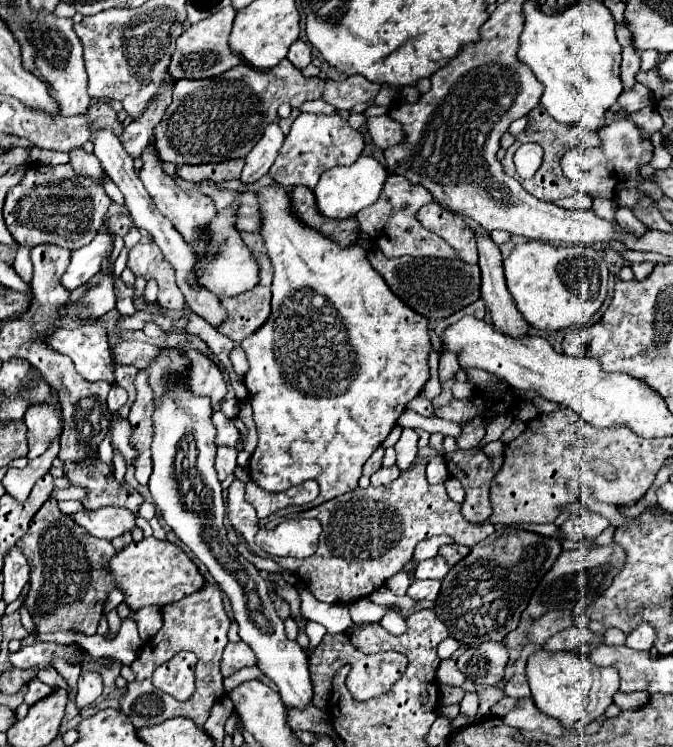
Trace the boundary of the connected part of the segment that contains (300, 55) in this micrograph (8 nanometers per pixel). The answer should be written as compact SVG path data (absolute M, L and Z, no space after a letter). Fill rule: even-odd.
M297 40L291 48L289 48L289 54L287 54L289 62L295 66L295 68L305 68L309 62L311 62L311 46L303 40Z

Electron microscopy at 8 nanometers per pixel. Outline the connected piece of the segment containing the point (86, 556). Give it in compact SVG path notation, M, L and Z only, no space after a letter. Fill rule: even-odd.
M47 500L33 516L27 534L17 540L31 568L31 590L25 606L35 622L37 632L59 632L77 628L85 636L97 632L103 606L115 588L109 562L117 554L113 544L87 534L69 514L63 514L57 500Z

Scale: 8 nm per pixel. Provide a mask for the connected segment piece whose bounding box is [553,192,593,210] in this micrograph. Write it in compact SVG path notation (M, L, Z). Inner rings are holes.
M575 192L573 196L569 198L563 198L563 200L557 200L553 204L557 204L559 208L583 208L583 210L589 210L591 208L591 202L589 196L585 196L585 192Z

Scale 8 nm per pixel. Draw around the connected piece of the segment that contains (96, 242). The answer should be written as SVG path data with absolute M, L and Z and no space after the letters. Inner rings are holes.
M97 232L97 236L87 246L75 250L71 256L69 268L61 278L61 284L65 288L73 290L73 288L85 284L93 274L97 274L101 270L103 260L113 250L115 238L117 236L111 232Z

